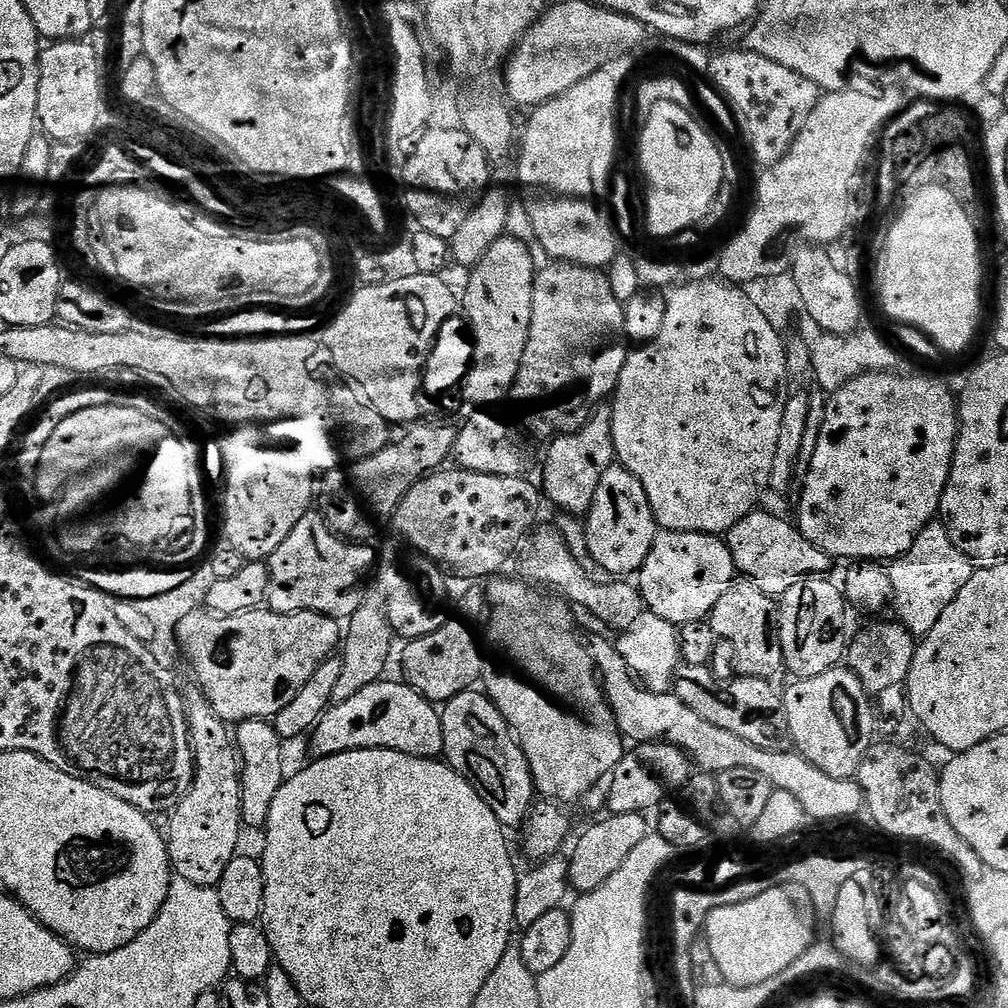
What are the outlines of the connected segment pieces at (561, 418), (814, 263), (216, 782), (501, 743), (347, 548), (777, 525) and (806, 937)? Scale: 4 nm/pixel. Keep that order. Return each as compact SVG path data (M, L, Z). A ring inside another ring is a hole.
M549 262L543 265L534 278L530 338L526 338L522 366L518 366L518 378L510 393L511 399L516 399L517 406L524 411L525 426L534 435L545 436L548 442L576 432L592 418L593 409L615 393L629 351L630 344L624 335L624 305L614 298L607 275L581 264Z
M800 246L792 256L790 273L802 294L803 311L820 327L821 333L849 336L861 327L860 315L864 308L860 305L860 292L847 271L838 270L833 265L830 254L820 246Z
M203 694L195 695L187 697L186 707L188 736L192 740L192 757L196 760L196 773L192 788L186 794L186 798L182 798L182 802L170 813L172 821L168 824L168 832L166 828L166 839L168 857L175 875L186 878L186 882L194 882L194 886L216 888L222 878L222 873L226 871L226 866L230 866L232 859L237 855L236 847L242 829L241 761L238 759L238 748L234 743L234 736L229 725L215 712L207 697Z
M471 688L445 703L440 721L443 726L445 761L470 782L483 801L494 811L506 830L527 823L536 800L532 771L501 712L487 693Z
M319 511L307 512L266 562L270 570L267 607L278 614L317 612L337 622L347 621L365 603L360 583L378 564L377 549L368 547L372 546L337 536Z
M754 510L726 533L726 543L741 577L753 580L763 592L783 594L801 576L831 573L833 557L827 556L814 542L800 533L799 527L772 512Z
M783 884L766 890L766 894L758 894L746 902L714 910L704 923L702 935L709 940L713 961L718 962L727 983L736 988L754 987L756 983L764 982L766 978L774 978L774 974L786 970L786 966L790 966L813 944L817 939L816 920L818 921L818 913L813 908L806 890L802 890L800 884Z

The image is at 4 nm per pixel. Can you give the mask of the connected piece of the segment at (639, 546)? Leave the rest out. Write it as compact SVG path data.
M619 462L612 465L602 474L602 482L598 482L598 494L594 494L594 502L586 514L584 537L588 543L588 555L607 575L612 578L628 578L639 573L642 562L646 562L646 554L650 554L650 546L654 546L658 525L656 515L650 506L650 498L646 498L646 490L642 490L642 482L630 474Z

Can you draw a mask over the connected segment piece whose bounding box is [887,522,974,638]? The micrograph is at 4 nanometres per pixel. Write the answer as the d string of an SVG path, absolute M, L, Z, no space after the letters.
M943 522L927 524L914 538L914 546L906 554L891 561L887 569L892 586L891 607L896 607L899 623L905 624L913 636L922 638L930 630L934 630L934 622L942 618L946 606L958 598L958 590L970 582L974 571L974 562L954 542L950 542L950 534Z

